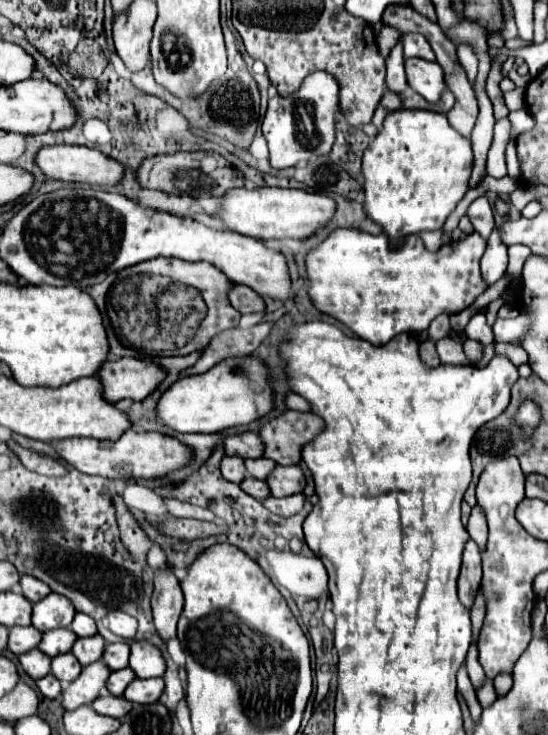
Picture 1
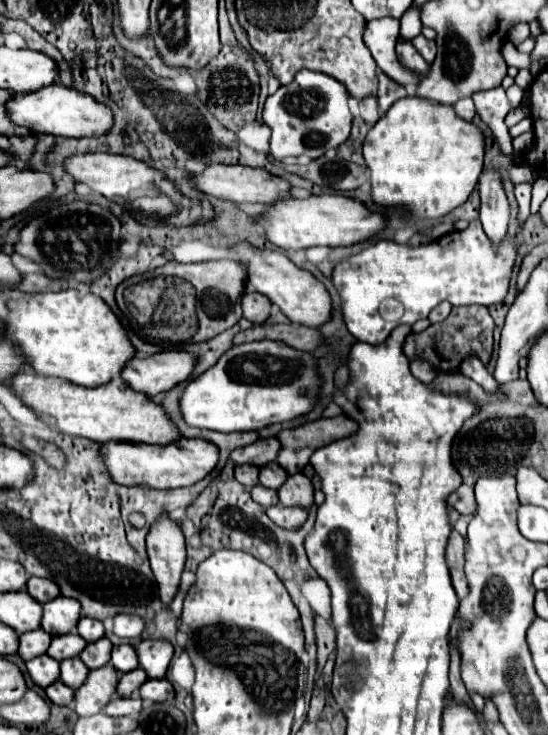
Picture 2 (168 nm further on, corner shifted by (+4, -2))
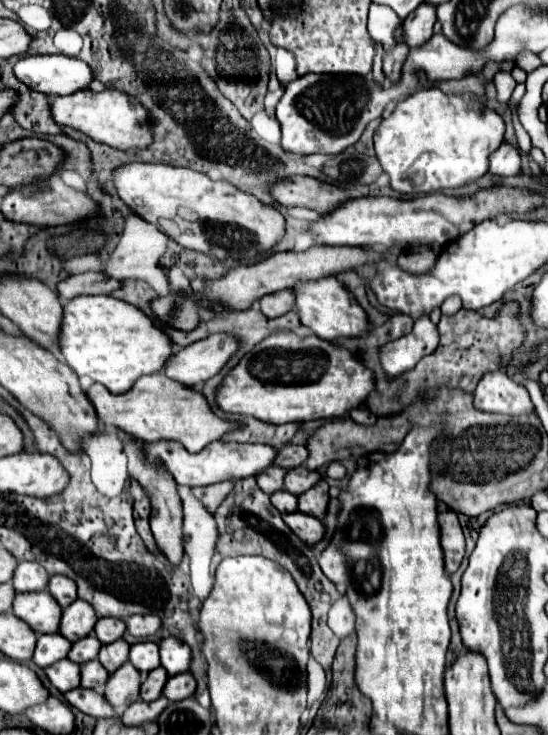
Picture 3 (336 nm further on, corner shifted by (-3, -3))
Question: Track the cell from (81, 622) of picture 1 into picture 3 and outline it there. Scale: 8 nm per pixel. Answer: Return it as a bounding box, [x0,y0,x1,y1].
[94,619,126,643]

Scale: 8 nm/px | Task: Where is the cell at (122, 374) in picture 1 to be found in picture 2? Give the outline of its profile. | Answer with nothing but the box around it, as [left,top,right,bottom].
[121,350,195,398]

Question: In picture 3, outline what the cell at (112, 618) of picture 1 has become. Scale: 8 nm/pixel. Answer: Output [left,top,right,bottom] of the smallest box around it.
[126,615,160,637]

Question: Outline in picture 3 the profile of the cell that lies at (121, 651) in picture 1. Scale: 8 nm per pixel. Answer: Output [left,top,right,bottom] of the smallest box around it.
[128,643,160,675]

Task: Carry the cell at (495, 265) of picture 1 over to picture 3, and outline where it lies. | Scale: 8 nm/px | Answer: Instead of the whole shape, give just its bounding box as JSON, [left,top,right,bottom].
[490,143,522,177]

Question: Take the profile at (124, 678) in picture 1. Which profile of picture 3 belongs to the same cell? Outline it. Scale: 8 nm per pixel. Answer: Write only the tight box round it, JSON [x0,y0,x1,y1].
[140,667,168,701]

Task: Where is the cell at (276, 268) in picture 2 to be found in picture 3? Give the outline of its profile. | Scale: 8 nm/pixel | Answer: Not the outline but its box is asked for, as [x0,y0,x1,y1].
[292,277,368,341]

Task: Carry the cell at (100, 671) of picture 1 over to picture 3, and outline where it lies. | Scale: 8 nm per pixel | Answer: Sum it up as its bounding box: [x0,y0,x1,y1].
[104,663,142,707]

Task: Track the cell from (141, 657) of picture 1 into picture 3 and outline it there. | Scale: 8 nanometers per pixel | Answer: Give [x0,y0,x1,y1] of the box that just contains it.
[160,637,192,677]

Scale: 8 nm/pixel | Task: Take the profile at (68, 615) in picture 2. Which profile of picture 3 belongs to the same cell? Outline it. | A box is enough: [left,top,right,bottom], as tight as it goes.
[60,599,96,643]

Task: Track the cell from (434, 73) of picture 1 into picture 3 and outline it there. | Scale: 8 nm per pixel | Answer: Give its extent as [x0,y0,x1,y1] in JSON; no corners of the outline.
[402,3,436,49]

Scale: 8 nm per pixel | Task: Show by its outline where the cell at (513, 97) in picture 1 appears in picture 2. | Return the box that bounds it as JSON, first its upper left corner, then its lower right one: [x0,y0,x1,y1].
[471,86,515,156]

